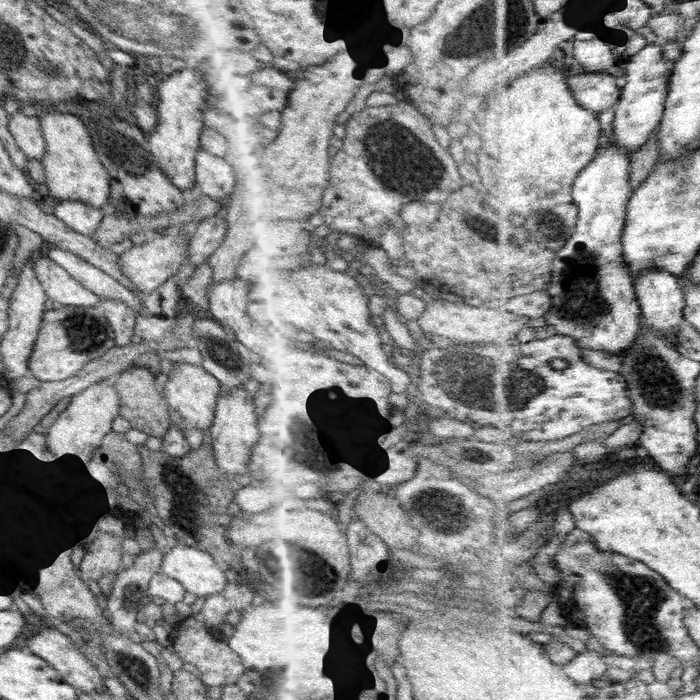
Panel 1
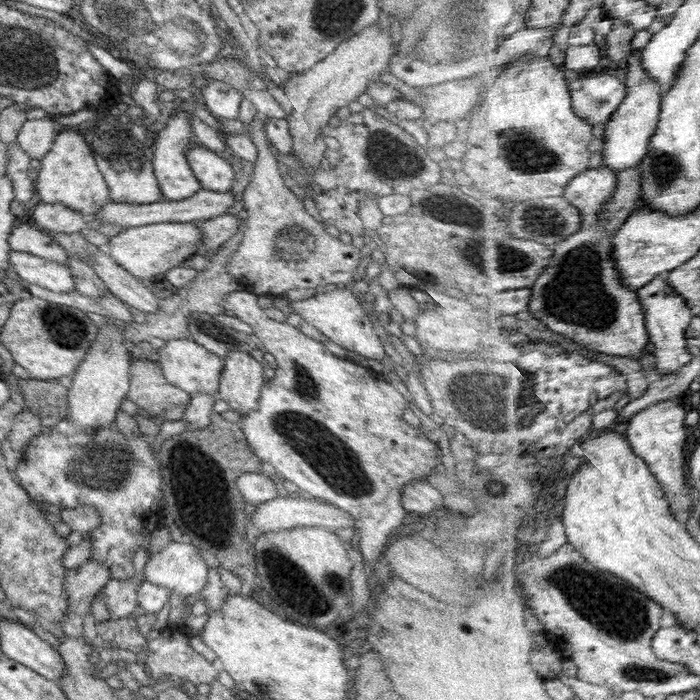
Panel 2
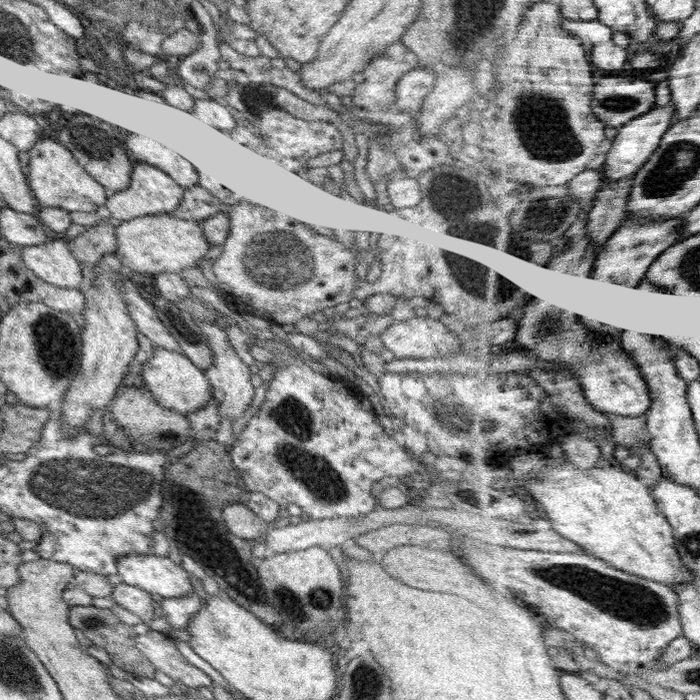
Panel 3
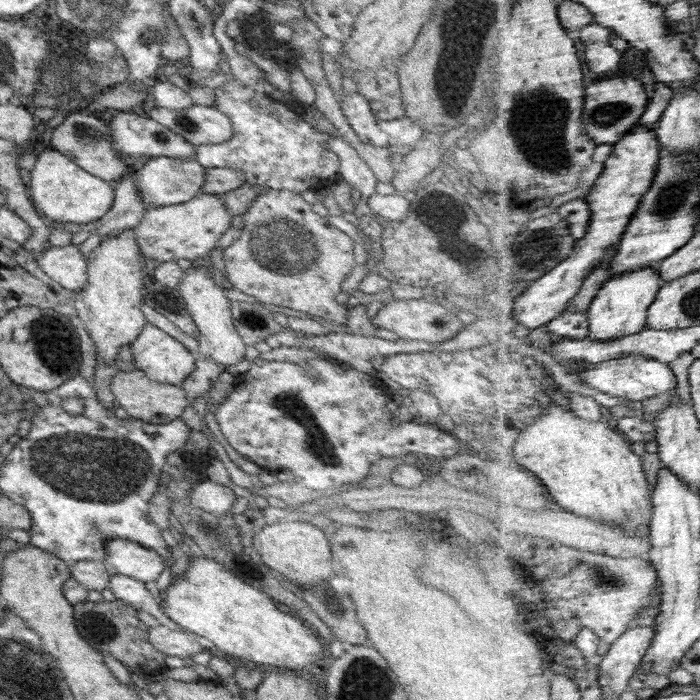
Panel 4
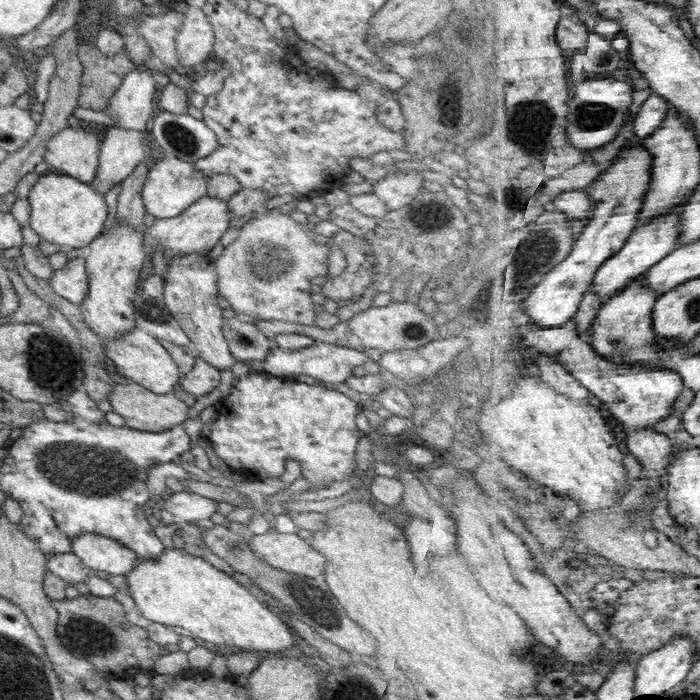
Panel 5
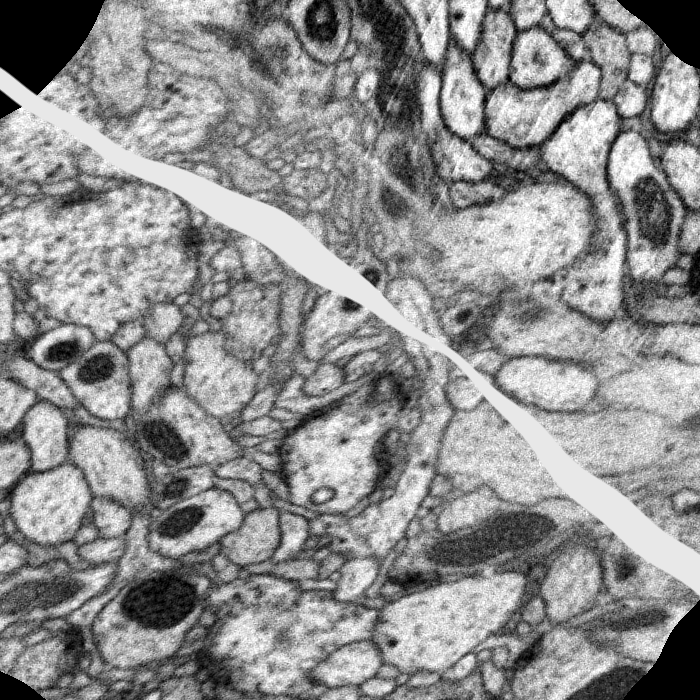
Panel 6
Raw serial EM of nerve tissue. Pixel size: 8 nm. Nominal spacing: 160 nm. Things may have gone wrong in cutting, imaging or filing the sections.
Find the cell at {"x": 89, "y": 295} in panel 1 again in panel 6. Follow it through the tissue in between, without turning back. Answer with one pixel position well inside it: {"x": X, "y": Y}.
{"x": 112, "y": 520}

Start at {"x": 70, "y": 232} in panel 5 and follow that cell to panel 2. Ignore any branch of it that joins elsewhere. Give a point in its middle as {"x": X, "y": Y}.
{"x": 67, "y": 177}

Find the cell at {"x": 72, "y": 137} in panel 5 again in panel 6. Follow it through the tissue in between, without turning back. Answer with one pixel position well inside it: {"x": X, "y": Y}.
{"x": 6, "y": 463}

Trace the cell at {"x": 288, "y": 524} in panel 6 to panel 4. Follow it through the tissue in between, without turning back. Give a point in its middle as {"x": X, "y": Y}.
{"x": 86, "y": 479}

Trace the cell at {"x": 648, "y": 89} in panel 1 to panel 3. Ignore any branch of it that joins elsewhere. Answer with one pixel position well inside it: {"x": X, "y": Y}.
{"x": 639, "y": 139}

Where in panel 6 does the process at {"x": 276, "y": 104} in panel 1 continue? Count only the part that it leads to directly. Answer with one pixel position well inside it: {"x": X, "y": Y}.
{"x": 218, "y": 382}

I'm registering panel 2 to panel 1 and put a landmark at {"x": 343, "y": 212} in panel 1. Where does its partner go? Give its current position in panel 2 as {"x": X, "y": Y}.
{"x": 346, "y": 225}

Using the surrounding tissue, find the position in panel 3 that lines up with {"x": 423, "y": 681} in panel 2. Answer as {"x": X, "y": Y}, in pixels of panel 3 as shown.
{"x": 411, "y": 667}

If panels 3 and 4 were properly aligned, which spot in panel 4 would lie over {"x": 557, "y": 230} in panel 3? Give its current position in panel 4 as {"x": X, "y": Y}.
{"x": 559, "y": 253}

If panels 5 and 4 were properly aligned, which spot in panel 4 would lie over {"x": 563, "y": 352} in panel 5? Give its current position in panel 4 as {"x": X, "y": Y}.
{"x": 564, "y": 357}

